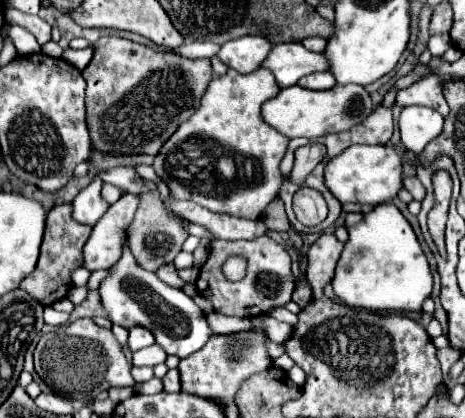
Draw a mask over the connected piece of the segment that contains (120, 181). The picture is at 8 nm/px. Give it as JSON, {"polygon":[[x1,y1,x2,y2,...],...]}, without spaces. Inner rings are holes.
{"polygon":[[111,168,111,170,103,170,99,176,103,178,103,182,113,184,125,192,141,194,145,190,141,180,137,180,137,174,133,168]]}

